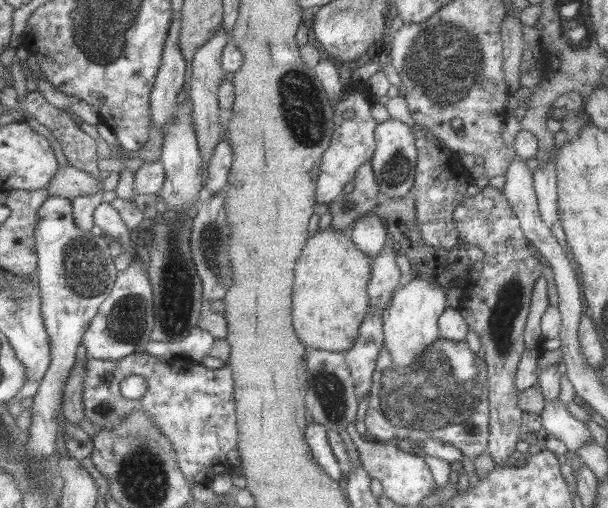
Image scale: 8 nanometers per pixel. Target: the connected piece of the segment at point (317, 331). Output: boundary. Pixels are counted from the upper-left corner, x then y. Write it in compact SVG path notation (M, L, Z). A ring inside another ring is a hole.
M330 224L310 238L297 269L294 321L298 336L302 338L302 342L308 346L308 349L320 348L328 351L345 352L357 343L362 320L371 309L368 285L372 277L373 272L368 255L354 244L349 233L340 232Z

